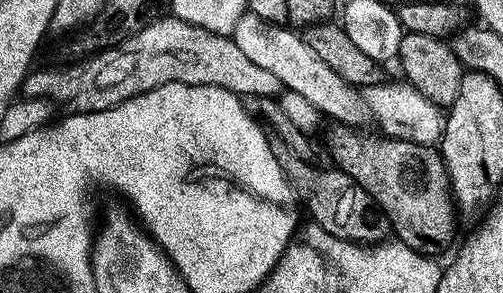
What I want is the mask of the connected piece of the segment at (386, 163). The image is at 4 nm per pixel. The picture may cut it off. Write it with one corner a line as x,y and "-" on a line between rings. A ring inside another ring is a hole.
334,122
327,126
328,128
324,134
324,142
326,144
328,154
332,158
331,163
335,167
339,168
341,172
349,174
350,177
354,178
354,180
358,182
358,184
362,186
362,188
366,190
366,192
369,193
372,198
374,198
376,204
380,208
380,211
383,212
385,217
387,217
389,227
391,228
393,235
401,243
410,246
412,250
422,253
425,256
436,258
439,257
438,254
446,251
451,246
456,234
456,216
458,217
458,214
455,207
455,201
452,198
451,188
449,186
449,176
448,171
445,168
444,157
440,155
439,151
434,146
424,146
418,143
406,142
402,139
394,139
389,136
381,136
382,138
376,138
374,136
357,134
359,131
353,127
350,127
349,125
341,125

